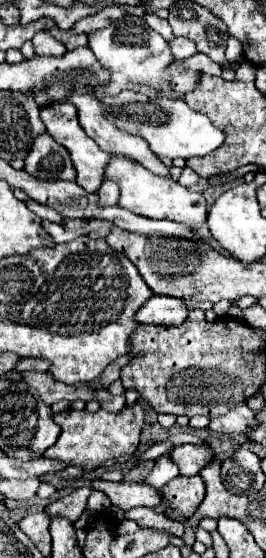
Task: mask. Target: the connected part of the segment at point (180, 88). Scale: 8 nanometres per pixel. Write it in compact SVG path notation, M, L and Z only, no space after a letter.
M194 54L194 56L186 58L186 60L174 60L166 68L166 74L168 74L172 90L178 96L182 96L182 98L198 86L200 78L204 74L208 74L208 76L220 76L220 72L222 72L222 68L218 64L214 64L204 54Z

